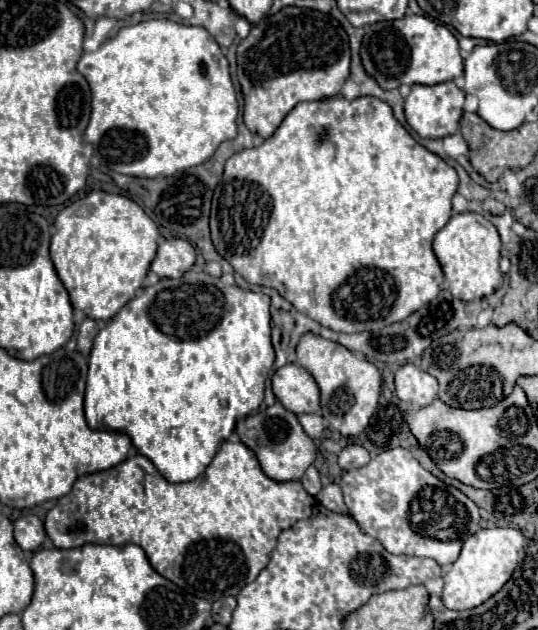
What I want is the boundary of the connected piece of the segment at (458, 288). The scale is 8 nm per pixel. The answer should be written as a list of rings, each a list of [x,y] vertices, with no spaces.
[[[454,213],[450,221],[434,237],[434,253],[446,277],[446,289],[462,299],[482,299],[502,287],[500,261],[500,235],[496,227],[480,213]]]

